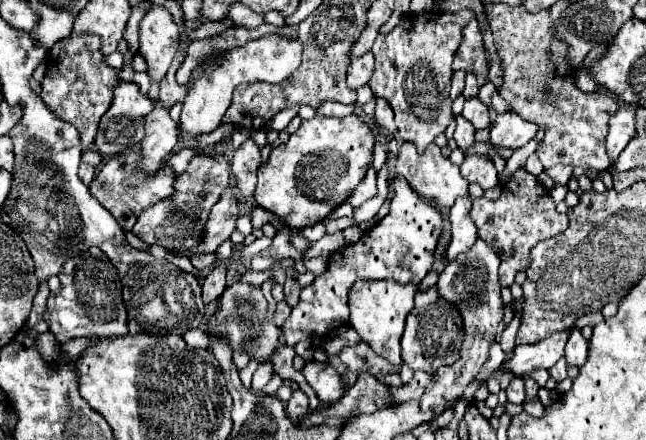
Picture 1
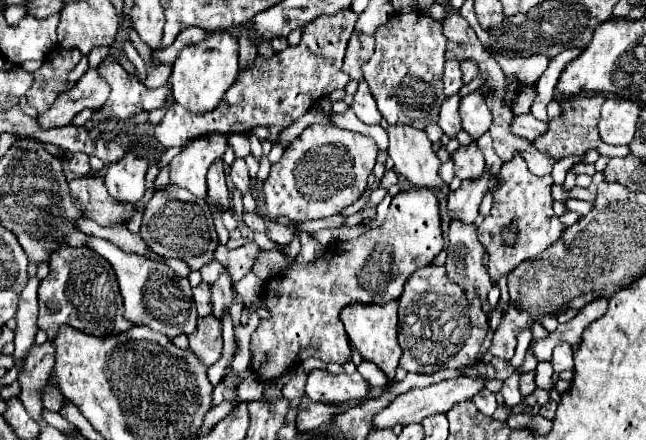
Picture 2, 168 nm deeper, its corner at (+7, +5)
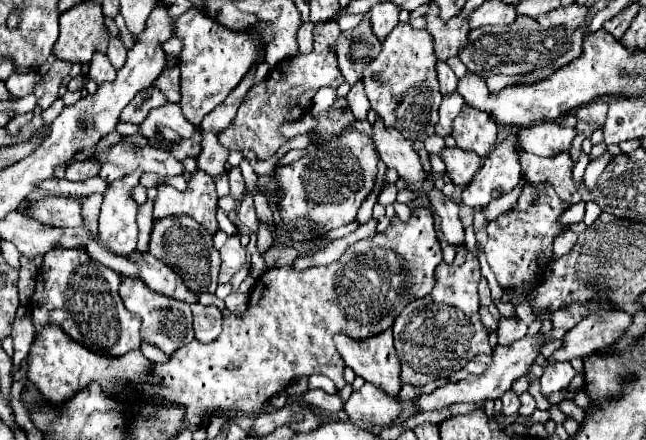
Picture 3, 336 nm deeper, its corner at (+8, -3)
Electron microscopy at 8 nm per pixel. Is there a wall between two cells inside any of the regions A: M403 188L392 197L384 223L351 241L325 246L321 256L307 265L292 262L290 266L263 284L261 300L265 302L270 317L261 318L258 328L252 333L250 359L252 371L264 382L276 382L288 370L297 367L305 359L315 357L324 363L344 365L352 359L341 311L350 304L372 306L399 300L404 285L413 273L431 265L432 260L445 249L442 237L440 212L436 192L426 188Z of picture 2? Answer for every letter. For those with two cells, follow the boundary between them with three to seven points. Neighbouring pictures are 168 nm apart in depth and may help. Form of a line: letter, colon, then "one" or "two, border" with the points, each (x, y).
A: one

